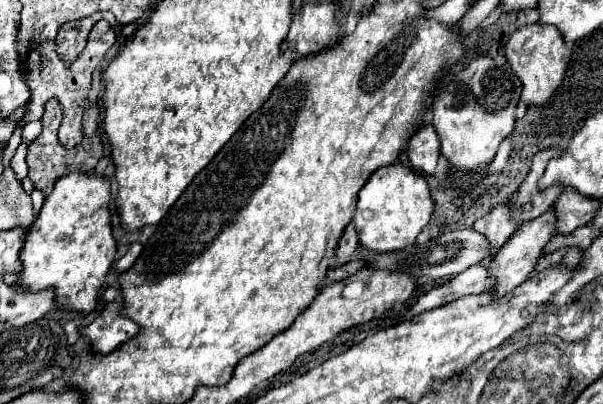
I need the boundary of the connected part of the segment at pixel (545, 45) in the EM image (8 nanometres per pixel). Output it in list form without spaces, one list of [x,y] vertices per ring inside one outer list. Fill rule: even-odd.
[[[527,24],[511,34],[505,44],[505,56],[513,72],[523,82],[521,100],[527,104],[543,104],[559,88],[571,60],[571,50],[565,46],[563,36],[561,32],[557,32],[557,28],[549,28],[545,24]]]

